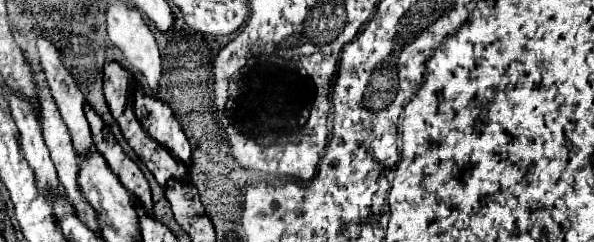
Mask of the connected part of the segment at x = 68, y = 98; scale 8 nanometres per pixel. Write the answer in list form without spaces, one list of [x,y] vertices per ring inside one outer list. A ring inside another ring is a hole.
[[[38,37],[38,57],[40,57],[40,65],[46,73],[46,79],[48,79],[48,85],[50,85],[50,93],[62,113],[62,119],[72,135],[72,143],[74,143],[74,149],[76,153],[86,153],[92,149],[92,135],[90,135],[90,127],[88,127],[88,121],[86,121],[86,115],[84,115],[84,95],[80,93],[80,87],[76,87],[76,79],[74,75],[62,65],[60,61],[60,55],[58,55],[58,49],[56,45],[46,39],[46,37]]]

